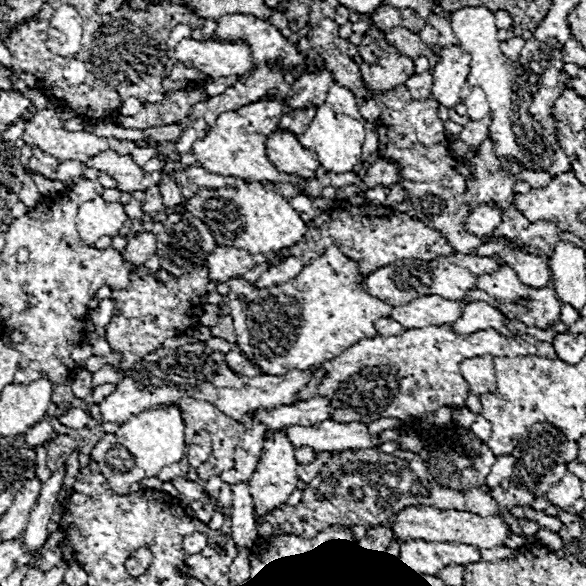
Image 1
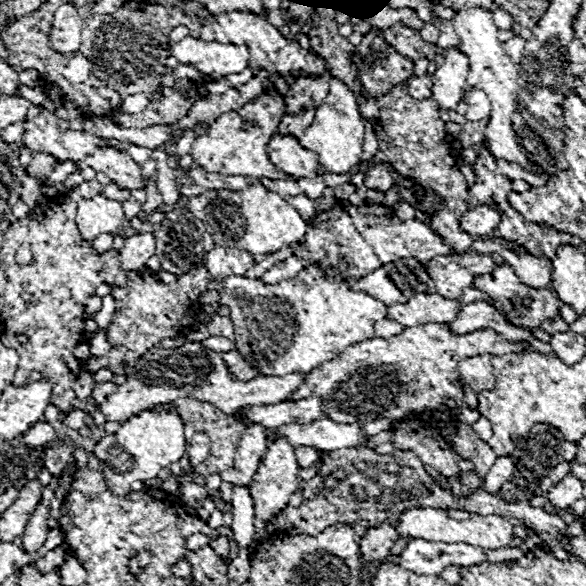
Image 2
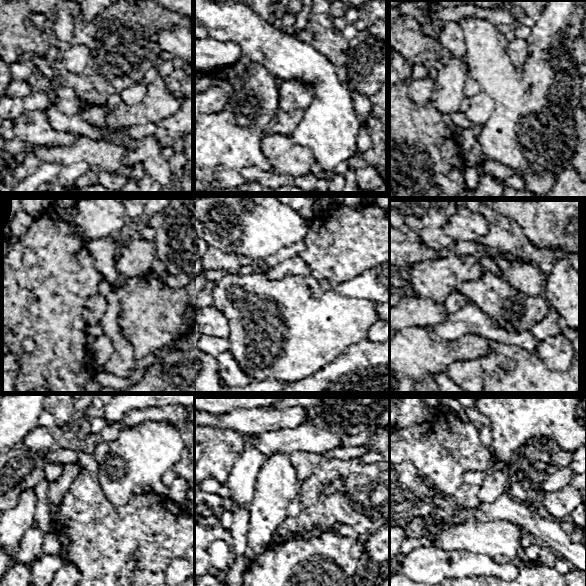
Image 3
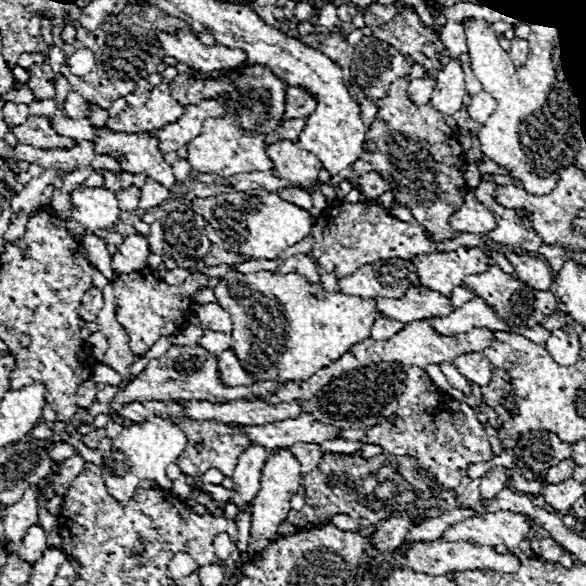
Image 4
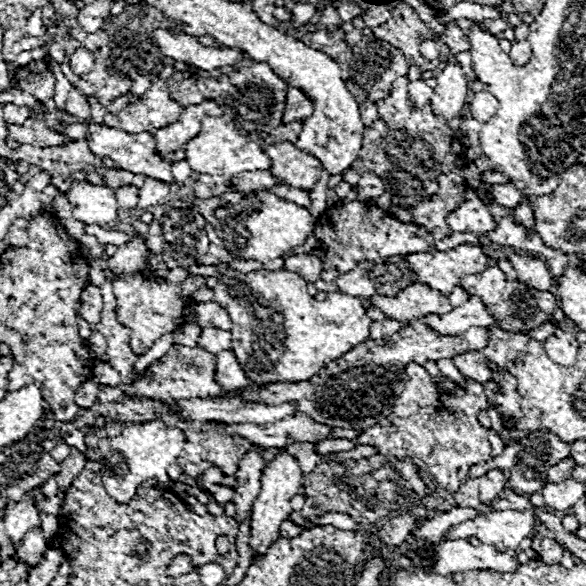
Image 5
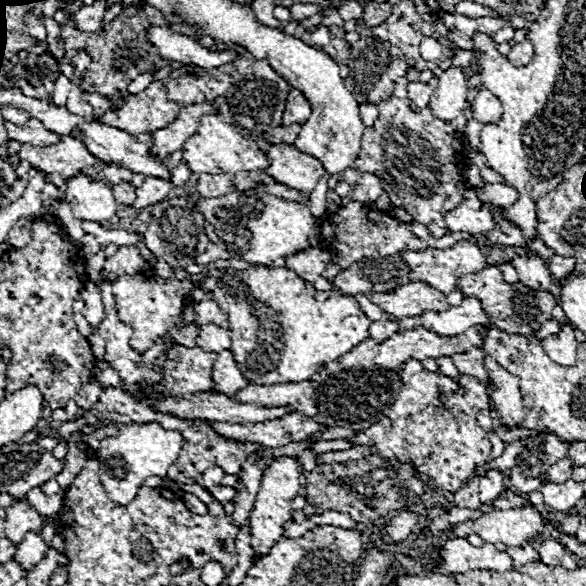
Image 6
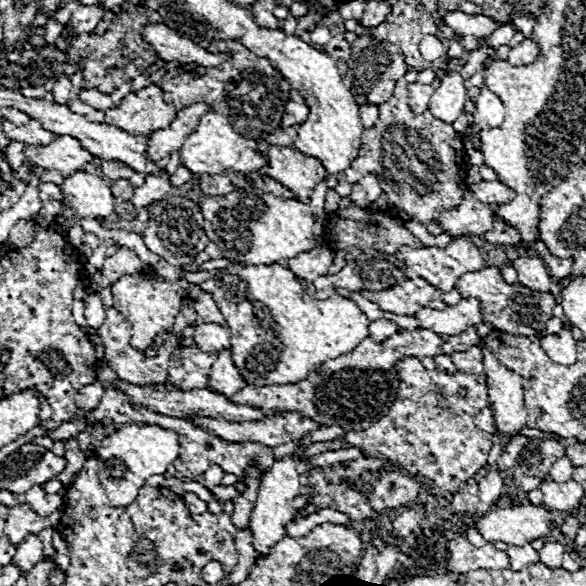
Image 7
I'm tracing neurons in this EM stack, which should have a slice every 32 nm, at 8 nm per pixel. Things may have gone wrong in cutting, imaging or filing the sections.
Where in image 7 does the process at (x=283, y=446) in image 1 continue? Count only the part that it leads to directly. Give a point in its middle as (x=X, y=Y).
(x=274, y=508)

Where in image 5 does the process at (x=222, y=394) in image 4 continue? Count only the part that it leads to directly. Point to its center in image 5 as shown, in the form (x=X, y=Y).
(x=185, y=373)

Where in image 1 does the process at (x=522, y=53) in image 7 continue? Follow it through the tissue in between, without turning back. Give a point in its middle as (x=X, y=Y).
(x=512, y=48)

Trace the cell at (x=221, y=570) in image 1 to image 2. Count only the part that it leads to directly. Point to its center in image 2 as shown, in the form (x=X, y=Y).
(x=104, y=531)

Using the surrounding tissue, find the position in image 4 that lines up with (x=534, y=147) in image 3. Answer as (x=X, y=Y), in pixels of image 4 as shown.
(x=534, y=146)

